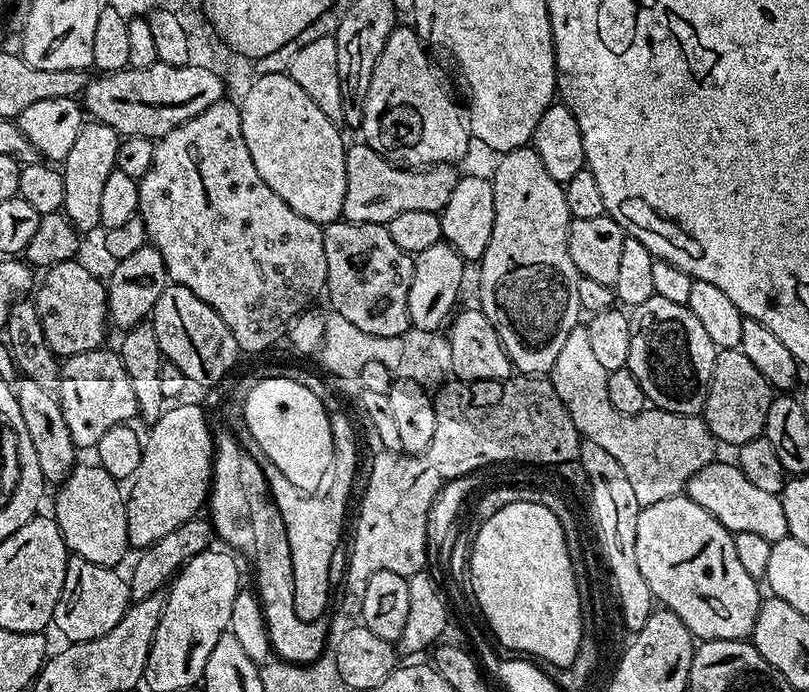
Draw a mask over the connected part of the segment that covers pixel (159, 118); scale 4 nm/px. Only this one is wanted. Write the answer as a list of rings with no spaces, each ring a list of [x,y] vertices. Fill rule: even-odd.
[[[156,61],[149,67],[127,68],[93,77],[83,90],[82,104],[91,119],[110,126],[121,137],[157,140],[216,104],[225,94],[223,79],[210,70],[189,63],[174,67]]]

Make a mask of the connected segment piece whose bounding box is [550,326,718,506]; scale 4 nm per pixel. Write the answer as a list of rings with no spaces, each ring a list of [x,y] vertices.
[[[587,327],[570,330],[550,379],[581,437],[602,446],[602,450],[622,466],[634,490],[634,498],[638,498],[641,506],[681,495],[688,487],[689,478],[717,459],[718,441],[710,434],[703,415],[683,416],[654,407],[637,416],[618,414],[618,410],[610,406],[610,394],[606,394],[607,377],[608,371],[598,363],[590,347]]]

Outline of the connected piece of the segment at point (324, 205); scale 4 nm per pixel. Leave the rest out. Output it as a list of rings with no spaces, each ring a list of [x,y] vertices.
[[[275,72],[265,76],[256,76],[250,88],[243,93],[244,101],[239,101],[242,118],[242,138],[246,138],[246,150],[250,150],[250,158],[254,158],[254,167],[262,174],[262,182],[290,206],[302,218],[310,218],[310,222],[327,226],[341,219],[344,214],[346,198],[346,140],[340,137],[341,129],[314,106],[307,94],[284,72]]]

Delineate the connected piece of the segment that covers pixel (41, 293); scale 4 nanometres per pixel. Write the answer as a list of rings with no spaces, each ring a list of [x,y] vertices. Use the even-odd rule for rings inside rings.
[[[79,259],[67,260],[54,265],[43,273],[44,281],[39,281],[34,292],[34,303],[37,308],[38,318],[41,320],[42,331],[45,334],[49,348],[57,357],[67,358],[77,356],[101,347],[104,341],[104,327],[109,327],[108,318],[108,290],[103,279],[99,280],[86,265],[80,264]]]

